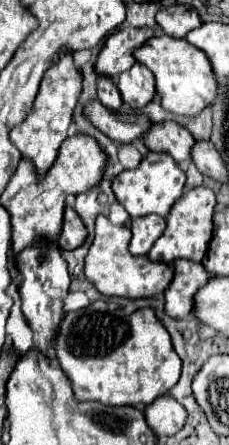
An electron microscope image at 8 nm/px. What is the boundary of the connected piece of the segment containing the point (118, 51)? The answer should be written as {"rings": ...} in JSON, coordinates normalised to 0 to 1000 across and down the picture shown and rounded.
{"rings":[[[550,61],[550,65],[524,65],[524,70],[498,70],[445,115],[428,119],[428,133],[410,142],[410,160],[428,169],[472,169],[489,178],[507,178],[524,164],[559,160],[594,133],[576,128],[576,115],[594,106],[611,106],[638,88],[655,88],[672,79],[672,70],[655,61]]]}

